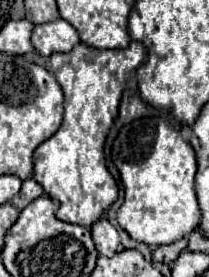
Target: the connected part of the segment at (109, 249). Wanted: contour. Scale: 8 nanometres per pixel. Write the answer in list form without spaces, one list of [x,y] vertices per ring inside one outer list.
[[[100,218],[92,224],[92,238],[94,238],[96,250],[104,256],[112,256],[120,246],[118,232],[106,218]]]

